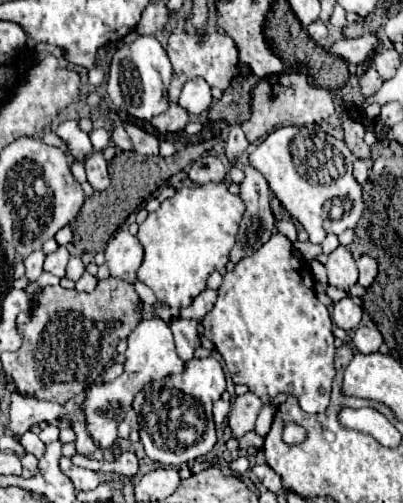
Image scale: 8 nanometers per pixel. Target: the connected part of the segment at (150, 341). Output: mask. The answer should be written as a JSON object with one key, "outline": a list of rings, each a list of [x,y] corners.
{"outline":[[[160,317],[144,319],[138,323],[138,327],[128,335],[128,349],[124,357],[126,357],[124,373],[110,383],[88,387],[84,391],[84,401],[80,405],[86,431],[90,433],[90,437],[100,449],[110,449],[116,443],[118,423],[124,419],[124,413],[132,407],[134,395],[146,383],[164,379],[174,373],[182,373],[186,367],[186,363],[176,355],[176,347],[174,347],[174,339],[172,339],[168,323],[164,323]]]}

